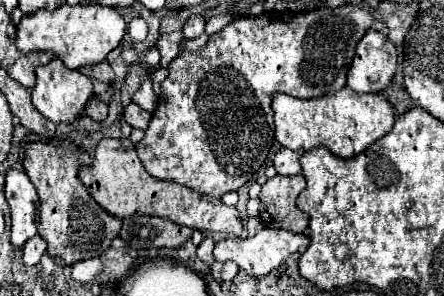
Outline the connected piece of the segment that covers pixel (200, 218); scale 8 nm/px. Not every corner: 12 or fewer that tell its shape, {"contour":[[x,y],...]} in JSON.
{"contour":[[129,139],[79,169],[113,217],[163,217],[241,237],[239,211],[147,173]]}

